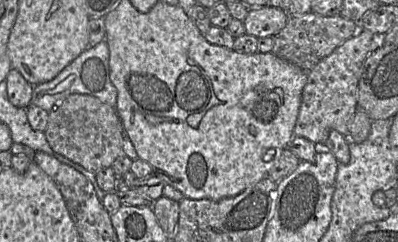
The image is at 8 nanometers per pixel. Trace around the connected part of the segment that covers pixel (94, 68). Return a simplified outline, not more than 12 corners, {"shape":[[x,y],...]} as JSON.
{"shape":[[105,40],[54,79],[33,87],[31,104],[50,112],[70,94],[115,108]]}

